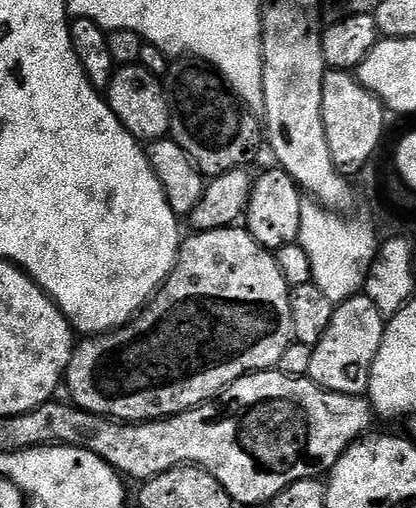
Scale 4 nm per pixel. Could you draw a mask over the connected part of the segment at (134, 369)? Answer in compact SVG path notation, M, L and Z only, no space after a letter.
M235 226L220 230L208 230L207 232L194 232L187 240L185 237L181 241L174 269L168 274L166 281L159 286L146 307L134 319L129 320L123 328L116 328L112 332L104 333L103 336L91 336L83 339L75 347L72 358L66 367L65 391L70 391L71 398L69 397L69 399L86 412L97 416L108 416L111 420L123 422L163 420L165 416L175 416L178 412L188 411L189 408L199 408L201 404L206 404L209 400L219 396L225 388L239 380L241 376L248 376L251 372L265 372L281 365L284 350L288 350L288 346L294 340L290 289L284 274L280 274L280 268L274 261L274 252L260 246L256 242L256 238L252 238L252 234L247 232L245 227Z

